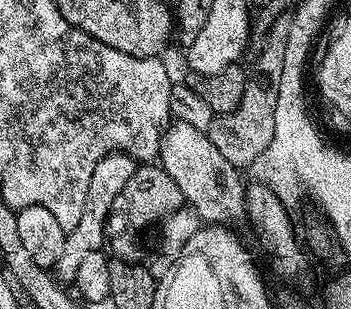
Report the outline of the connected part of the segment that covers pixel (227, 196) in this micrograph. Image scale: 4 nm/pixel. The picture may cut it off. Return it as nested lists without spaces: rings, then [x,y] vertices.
[[[175,120],[163,132],[163,143],[158,161],[163,170],[173,176],[177,188],[181,188],[183,201],[199,217],[200,223],[234,227],[235,221],[247,213],[247,186],[240,167],[229,164],[221,152],[217,152],[210,133],[193,128],[193,124]]]

